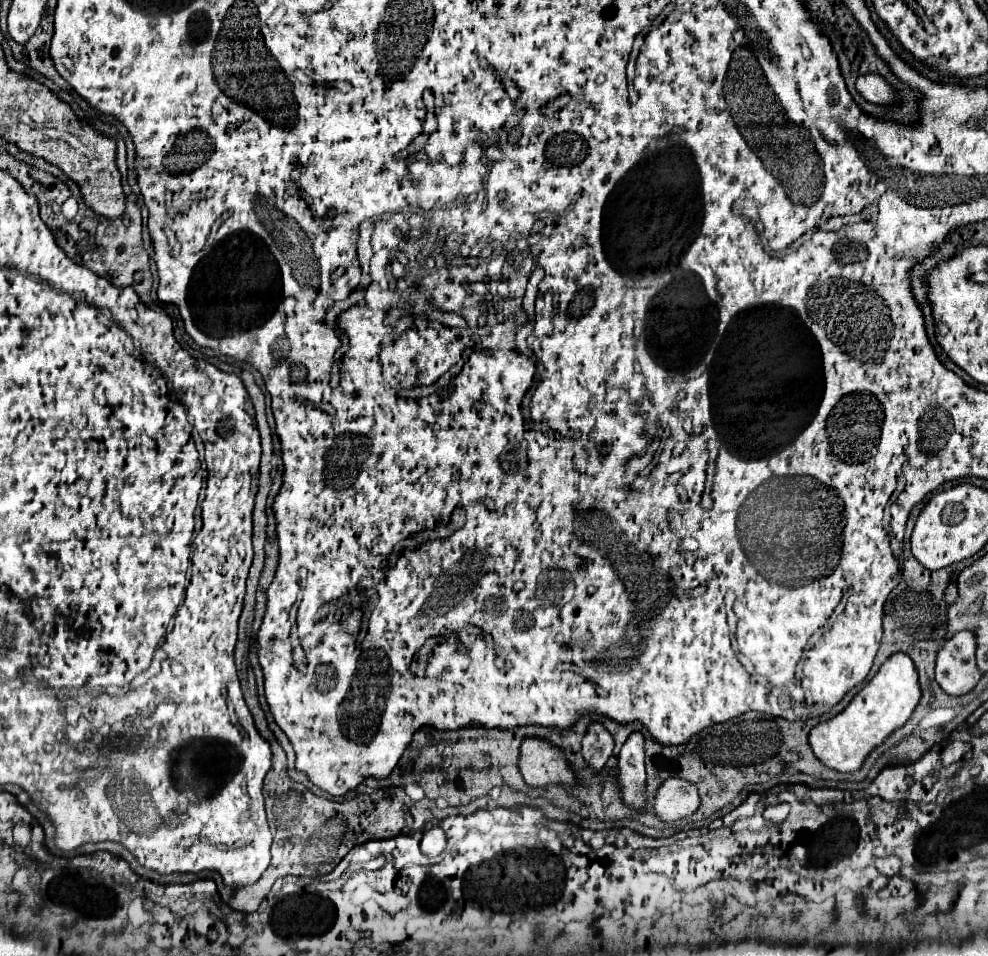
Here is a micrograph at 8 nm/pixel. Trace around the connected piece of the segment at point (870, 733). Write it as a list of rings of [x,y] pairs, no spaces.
[[[904,652],[892,654],[876,676],[852,698],[852,702],[844,708],[844,712],[836,714],[834,718],[820,722],[808,734],[808,742],[812,746],[814,756],[828,768],[836,772],[854,772],[862,766],[864,758],[870,750],[882,744],[896,728],[900,728],[916,708],[920,700],[920,686],[918,686],[918,672],[914,662]]]

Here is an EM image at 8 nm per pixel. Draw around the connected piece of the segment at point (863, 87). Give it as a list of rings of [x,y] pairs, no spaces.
[[[876,74],[860,76],[858,82],[856,82],[856,90],[868,102],[874,102],[874,104],[892,104],[892,102],[896,102],[896,96],[890,90],[890,86],[880,76],[876,76]]]

